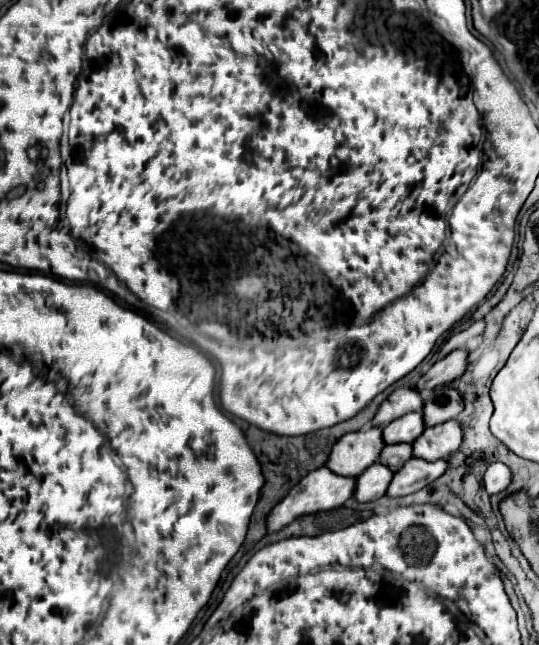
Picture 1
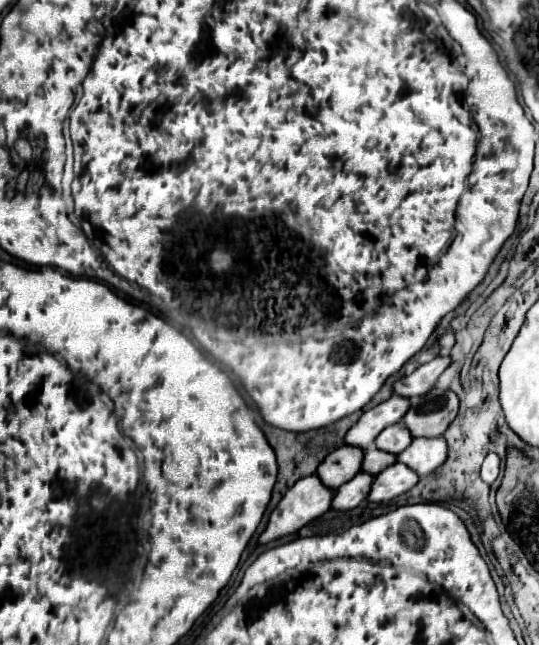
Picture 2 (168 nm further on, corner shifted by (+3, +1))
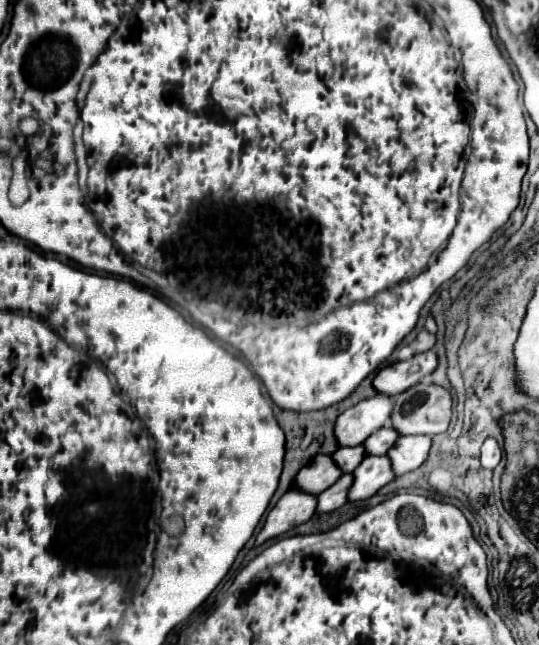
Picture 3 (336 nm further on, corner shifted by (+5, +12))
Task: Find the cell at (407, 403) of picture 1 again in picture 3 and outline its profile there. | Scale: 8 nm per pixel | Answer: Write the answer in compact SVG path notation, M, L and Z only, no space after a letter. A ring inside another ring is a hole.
M376 394L344 410L336 420L336 442L340 446L360 446L382 426L388 426L392 414L392 398Z

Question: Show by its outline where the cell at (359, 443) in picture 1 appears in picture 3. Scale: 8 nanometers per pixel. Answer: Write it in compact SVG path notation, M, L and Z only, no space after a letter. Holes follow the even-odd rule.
M314 456L310 464L306 464L294 480L294 488L318 496L326 488L330 488L342 476L340 468L332 462L330 456Z

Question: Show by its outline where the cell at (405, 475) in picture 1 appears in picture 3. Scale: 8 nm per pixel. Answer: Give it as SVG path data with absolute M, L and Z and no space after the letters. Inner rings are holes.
M366 456L352 472L354 482L348 490L348 502L358 502L374 496L382 486L394 480L388 456Z

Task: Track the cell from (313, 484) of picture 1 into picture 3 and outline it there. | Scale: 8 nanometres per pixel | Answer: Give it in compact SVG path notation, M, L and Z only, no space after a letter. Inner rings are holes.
M290 488L270 510L260 534L256 536L256 546L264 544L266 540L272 540L276 536L286 534L288 530L304 524L312 518L316 510L316 498L310 494L304 494L296 488Z

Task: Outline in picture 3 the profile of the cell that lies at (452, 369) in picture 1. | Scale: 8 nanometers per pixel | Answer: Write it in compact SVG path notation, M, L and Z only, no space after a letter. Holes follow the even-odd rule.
M432 350L416 354L410 360L394 362L394 364L380 368L378 374L372 378L372 386L378 394L396 396L396 394L408 390L410 386L418 384L424 376L432 374L436 364L438 364L438 360Z

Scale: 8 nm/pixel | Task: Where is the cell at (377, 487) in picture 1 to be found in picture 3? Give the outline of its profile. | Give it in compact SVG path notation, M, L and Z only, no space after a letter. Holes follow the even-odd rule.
M344 474L334 486L330 486L322 494L318 494L316 496L316 500L318 500L316 512L328 514L328 512L334 512L336 508L340 508L342 504L346 504L346 494L348 494L350 484L352 484L352 474Z

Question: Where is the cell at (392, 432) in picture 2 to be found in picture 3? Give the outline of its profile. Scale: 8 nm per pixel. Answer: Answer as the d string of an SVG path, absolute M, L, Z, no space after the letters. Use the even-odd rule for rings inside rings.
M386 426L386 428L380 428L376 430L366 442L364 442L364 456L384 456L396 442L398 434L394 428Z

